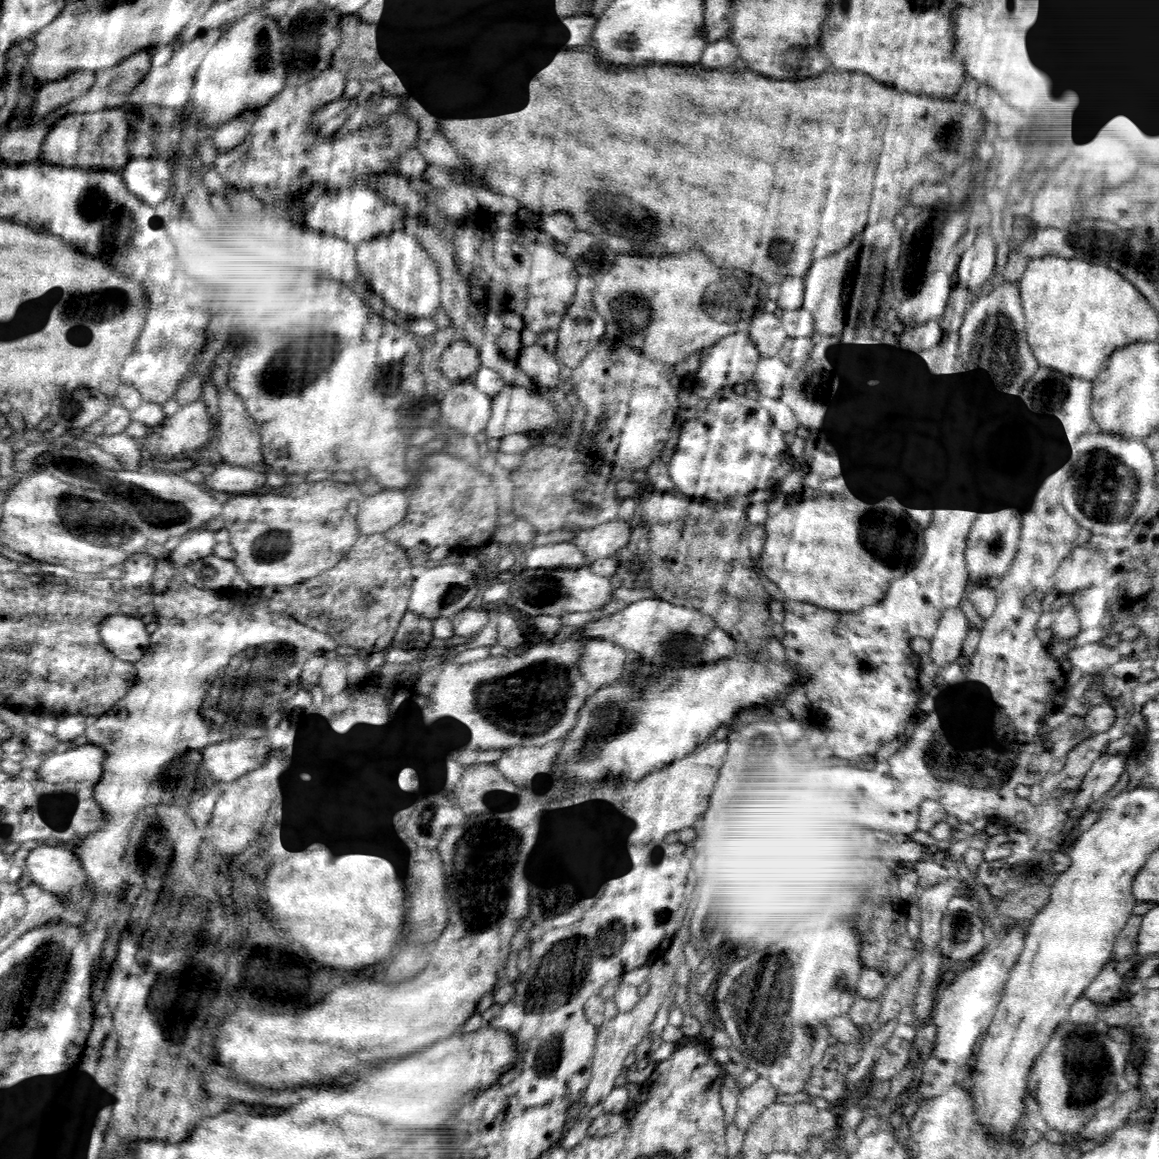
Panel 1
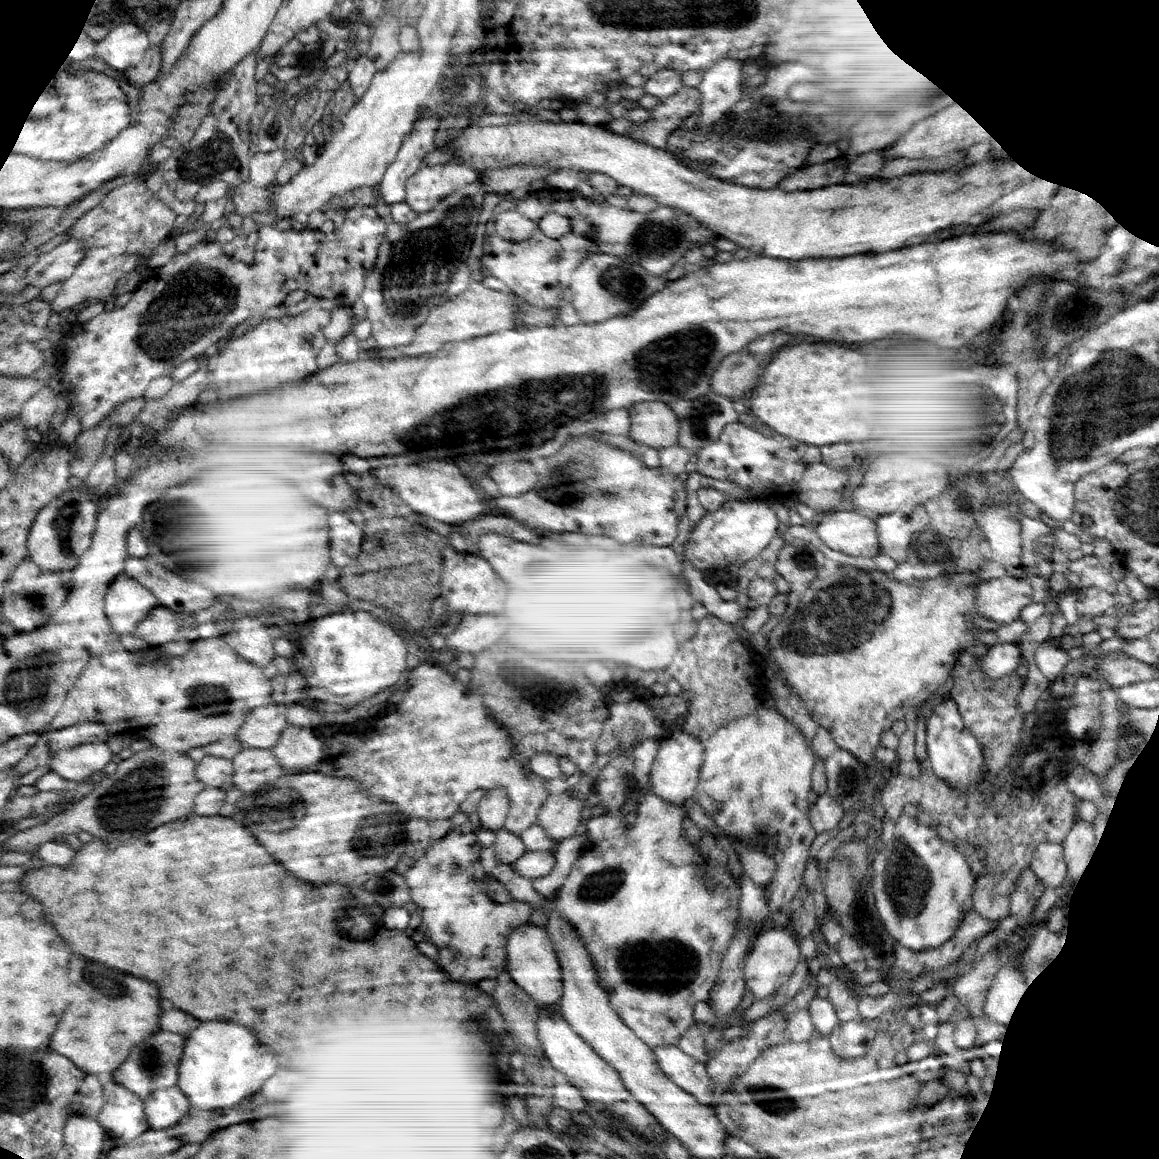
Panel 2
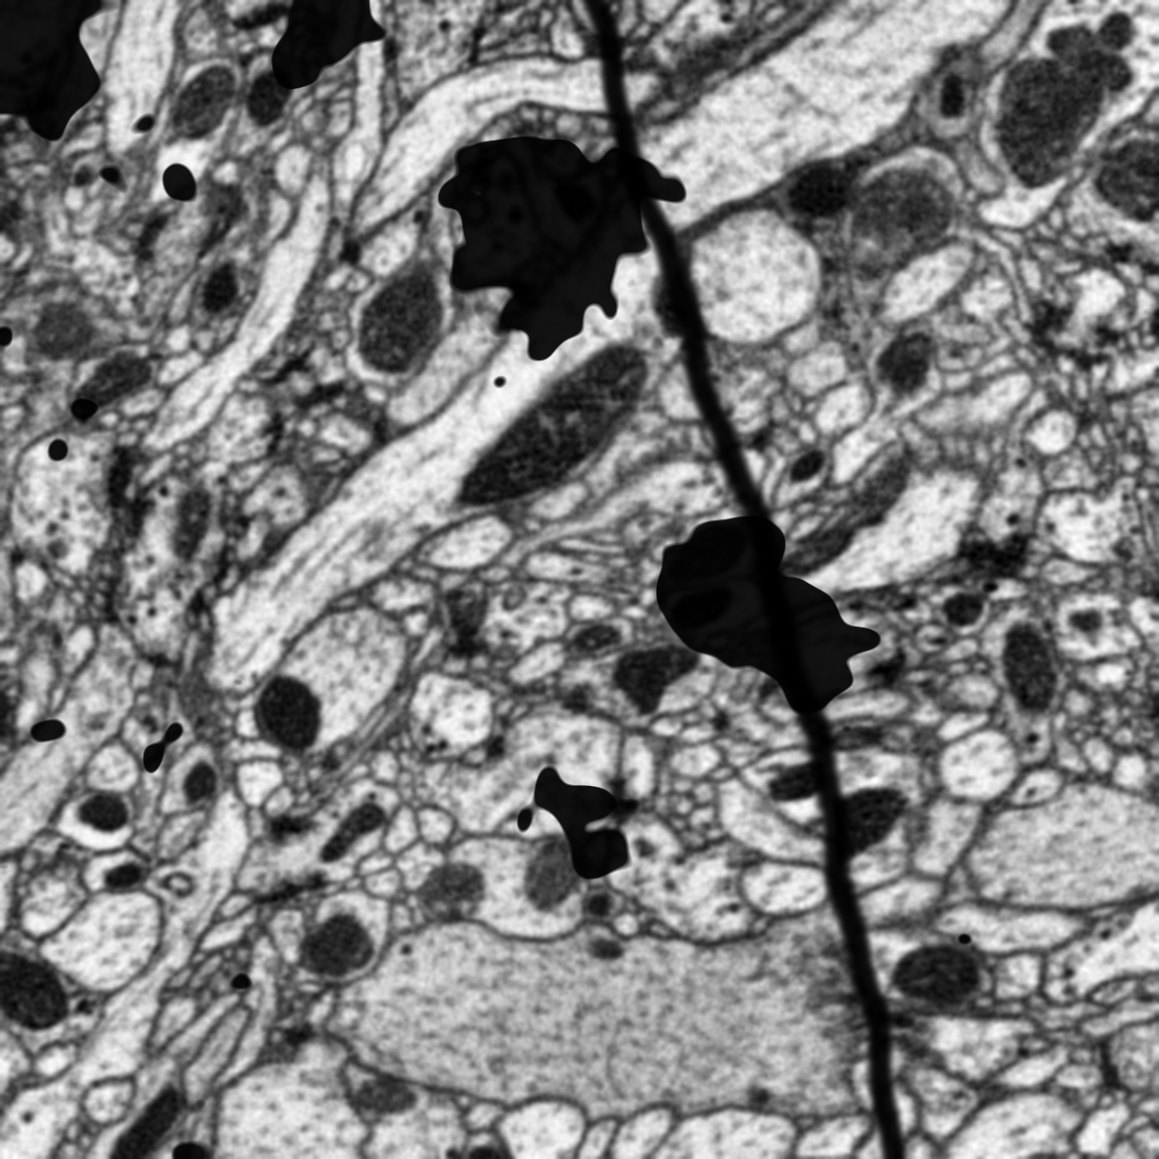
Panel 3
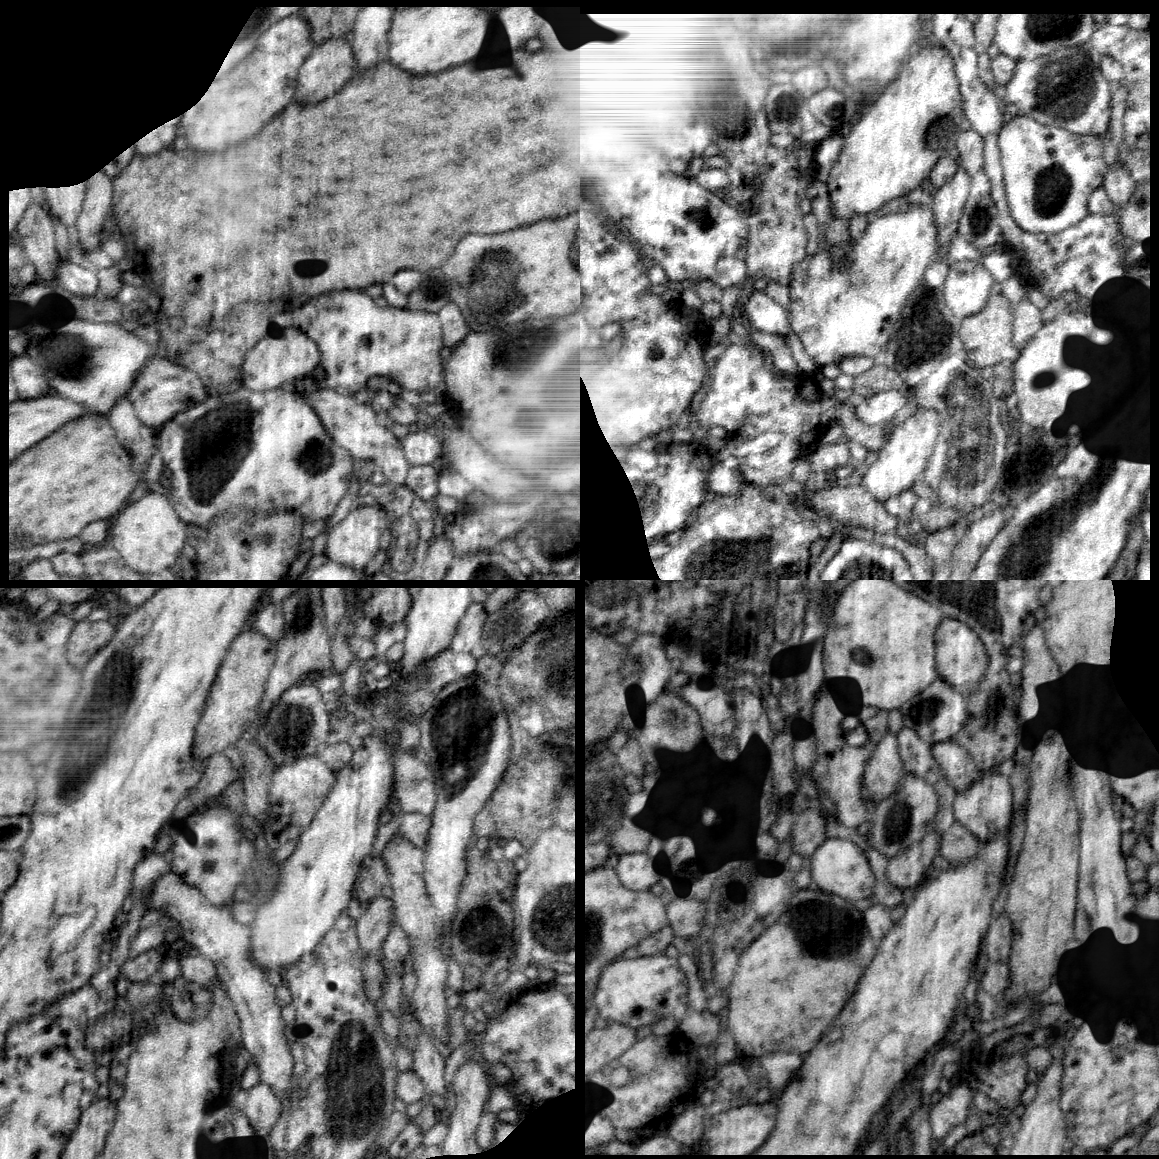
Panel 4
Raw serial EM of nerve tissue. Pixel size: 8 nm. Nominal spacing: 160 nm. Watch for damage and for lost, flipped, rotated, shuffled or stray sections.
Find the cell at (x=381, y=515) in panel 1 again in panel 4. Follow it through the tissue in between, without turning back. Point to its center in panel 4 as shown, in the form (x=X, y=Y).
(x=354, y=540)

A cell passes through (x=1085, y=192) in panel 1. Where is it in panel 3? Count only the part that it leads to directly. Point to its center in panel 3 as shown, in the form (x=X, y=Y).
(x=52, y=1061)

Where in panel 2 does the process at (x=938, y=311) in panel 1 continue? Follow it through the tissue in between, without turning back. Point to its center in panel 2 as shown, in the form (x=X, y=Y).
(x=78, y=765)

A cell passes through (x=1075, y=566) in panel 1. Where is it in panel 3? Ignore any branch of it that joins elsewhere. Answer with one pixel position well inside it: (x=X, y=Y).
(x=111, y=771)

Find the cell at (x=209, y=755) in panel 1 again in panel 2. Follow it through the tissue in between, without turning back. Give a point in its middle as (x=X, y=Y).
(x=852, y=534)

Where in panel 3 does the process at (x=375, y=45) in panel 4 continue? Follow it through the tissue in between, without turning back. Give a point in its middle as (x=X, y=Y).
(x=597, y=1139)

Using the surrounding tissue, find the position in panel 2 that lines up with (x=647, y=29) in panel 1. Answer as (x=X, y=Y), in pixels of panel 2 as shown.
(x=246, y=1061)

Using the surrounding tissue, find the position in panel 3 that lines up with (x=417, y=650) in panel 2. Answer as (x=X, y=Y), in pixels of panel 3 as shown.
(x=503, y=686)

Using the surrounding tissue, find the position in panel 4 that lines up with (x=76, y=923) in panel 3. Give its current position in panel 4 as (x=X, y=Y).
(x=929, y=657)

